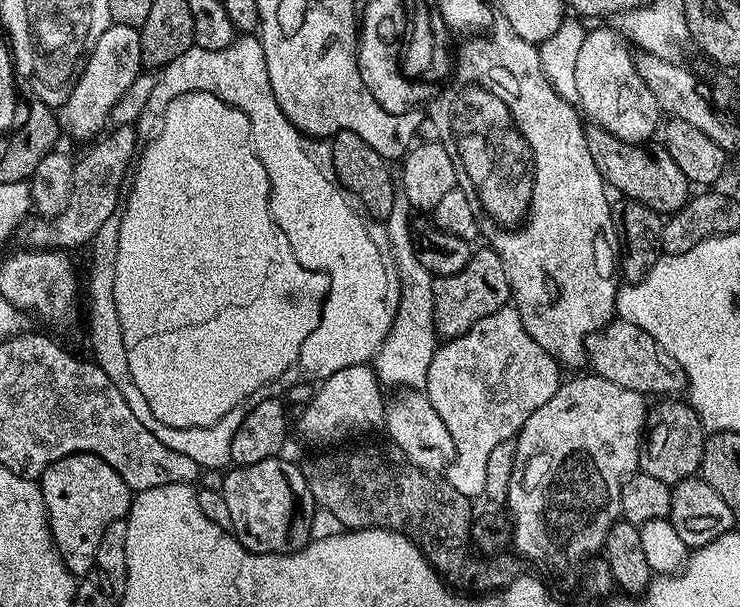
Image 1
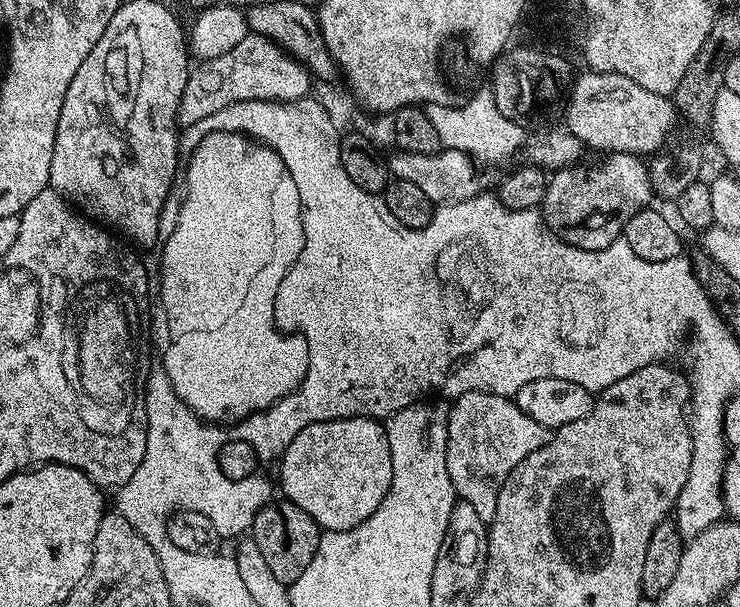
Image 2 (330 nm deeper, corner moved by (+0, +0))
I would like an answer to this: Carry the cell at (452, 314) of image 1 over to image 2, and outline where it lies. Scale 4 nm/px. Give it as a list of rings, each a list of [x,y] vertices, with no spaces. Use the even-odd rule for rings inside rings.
[[[625,152],[601,155],[593,164],[577,162],[551,173],[542,205],[544,224],[555,236],[582,250],[602,250],[621,239],[626,222],[653,203],[647,163]]]

